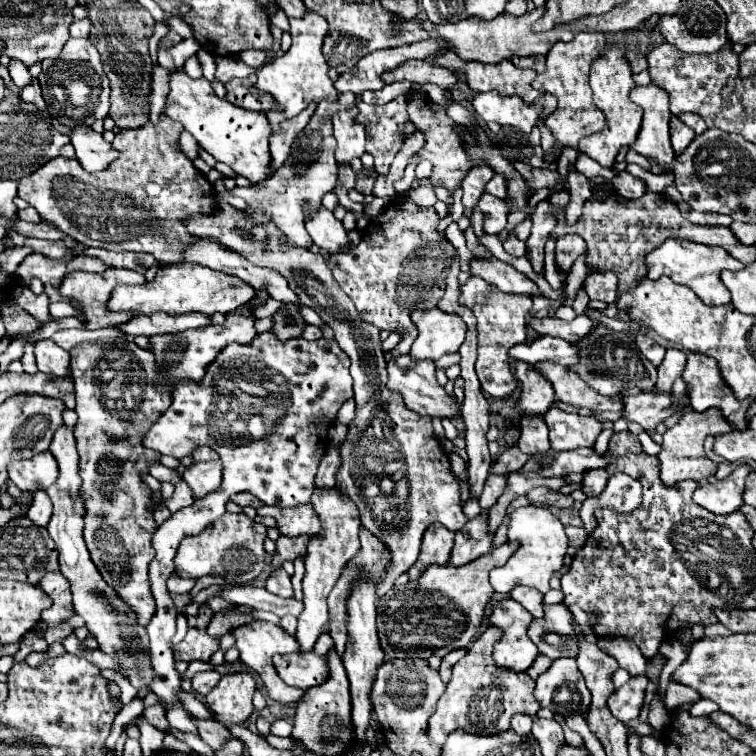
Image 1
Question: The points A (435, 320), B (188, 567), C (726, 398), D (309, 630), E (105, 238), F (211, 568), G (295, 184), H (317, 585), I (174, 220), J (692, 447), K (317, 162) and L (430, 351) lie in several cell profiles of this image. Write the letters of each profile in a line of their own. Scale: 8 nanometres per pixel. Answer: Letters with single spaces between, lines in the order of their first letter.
A L
B F
C
D H
E I
G K
J

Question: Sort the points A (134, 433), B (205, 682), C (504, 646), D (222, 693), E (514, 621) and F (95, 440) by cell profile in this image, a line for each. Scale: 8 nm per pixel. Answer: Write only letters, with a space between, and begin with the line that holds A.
A F
B
C E
D

